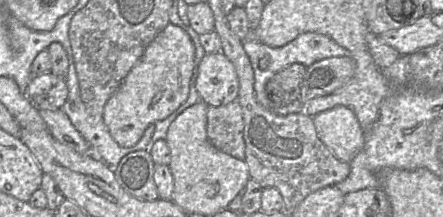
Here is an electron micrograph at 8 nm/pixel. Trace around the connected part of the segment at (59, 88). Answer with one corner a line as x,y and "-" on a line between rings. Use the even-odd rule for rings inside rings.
52,72
33,75
26,88
26,95
39,110
61,109
68,96
66,78

